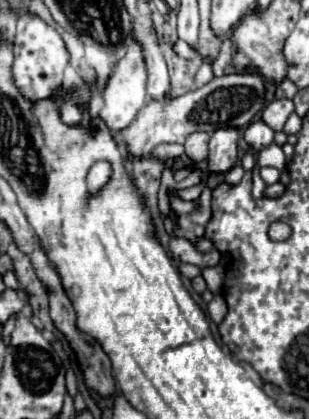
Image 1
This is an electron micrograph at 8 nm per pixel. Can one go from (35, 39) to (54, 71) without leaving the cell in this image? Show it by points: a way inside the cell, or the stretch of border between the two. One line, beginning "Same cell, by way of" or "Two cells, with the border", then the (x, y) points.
Same cell, by way of (50, 54)

